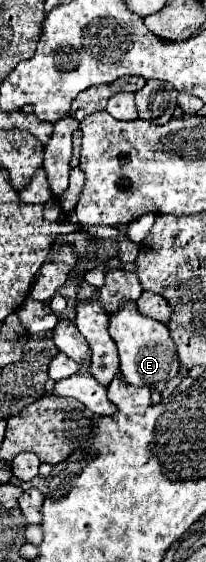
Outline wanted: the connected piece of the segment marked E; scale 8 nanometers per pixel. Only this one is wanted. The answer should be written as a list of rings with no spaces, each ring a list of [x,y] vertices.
[[[123,302],[119,310],[109,316],[109,334],[119,348],[119,360],[121,360],[119,370],[125,382],[133,386],[147,386],[155,392],[163,392],[167,384],[177,376],[179,358],[167,326],[153,318],[141,316],[137,312],[135,302]]]

